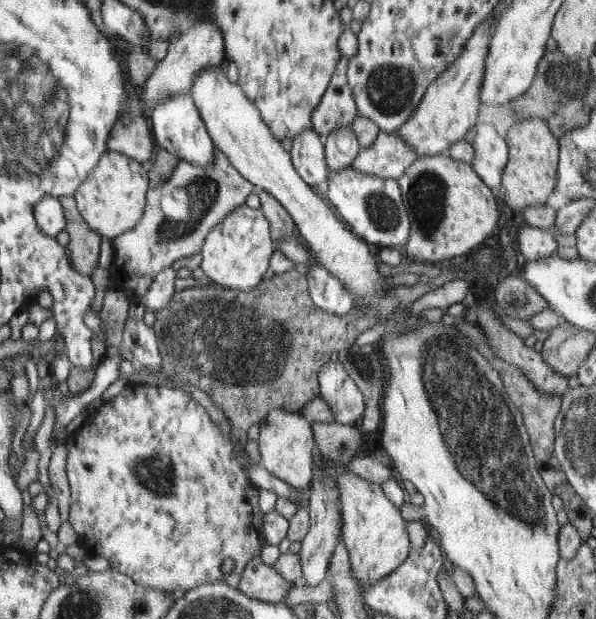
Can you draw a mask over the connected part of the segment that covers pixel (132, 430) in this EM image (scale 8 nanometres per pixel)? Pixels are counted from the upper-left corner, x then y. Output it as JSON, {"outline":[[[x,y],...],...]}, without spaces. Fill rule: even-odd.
{"outline":[[[144,383],[128,384],[116,397],[102,402],[101,407],[88,417],[88,422],[77,438],[67,448],[67,479],[70,485],[71,508],[69,508],[69,523],[78,533],[78,545],[93,557],[104,557],[111,562],[111,569],[127,574],[144,586],[173,592],[177,589],[189,591],[198,585],[226,580],[231,587],[242,583],[246,566],[255,557],[260,558],[259,537],[261,537],[261,511],[259,511],[259,491],[251,481],[248,473],[243,470],[238,461],[236,451],[233,451],[231,439],[223,433],[209,415],[204,406],[195,401],[191,393],[171,385],[150,385]],[[230,558],[235,563],[233,575],[226,577],[218,571],[223,559]]]}

